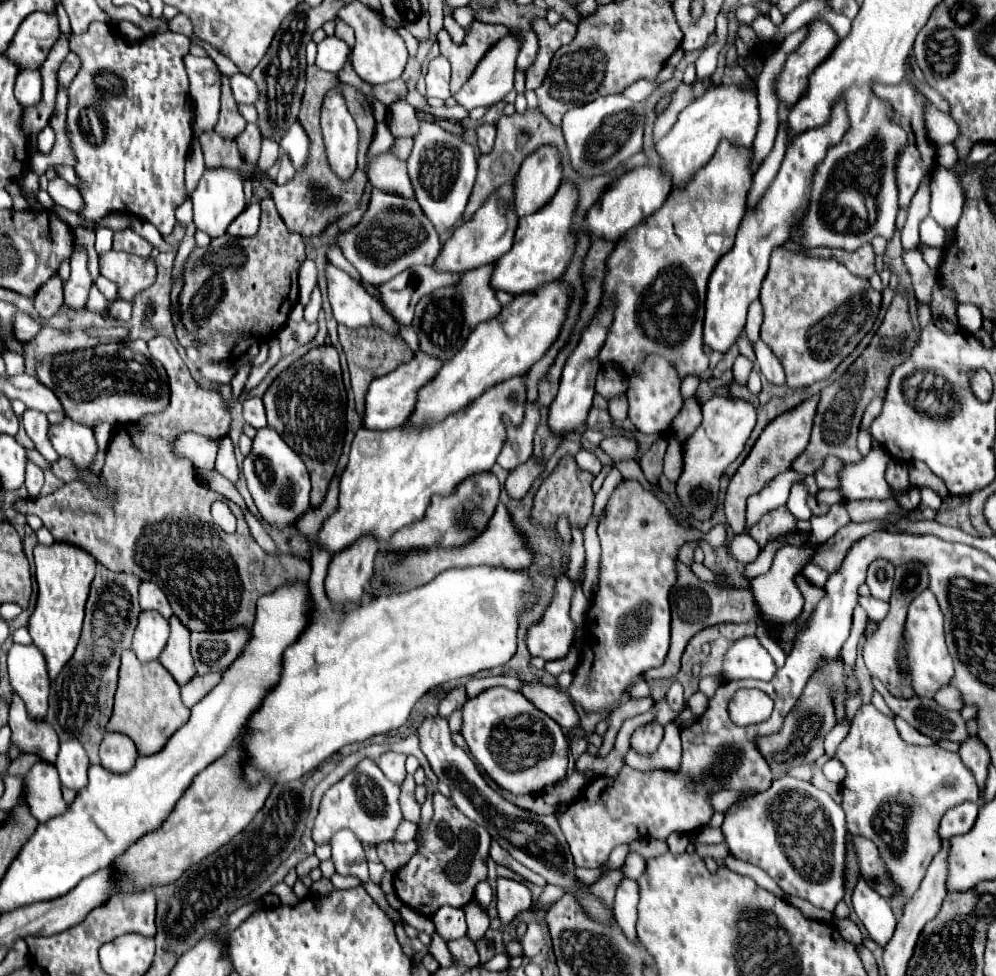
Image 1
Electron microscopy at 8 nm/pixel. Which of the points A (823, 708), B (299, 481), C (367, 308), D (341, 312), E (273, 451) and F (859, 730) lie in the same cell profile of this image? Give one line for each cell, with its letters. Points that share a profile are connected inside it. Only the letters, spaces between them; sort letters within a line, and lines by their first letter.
A
B E
C D
F

